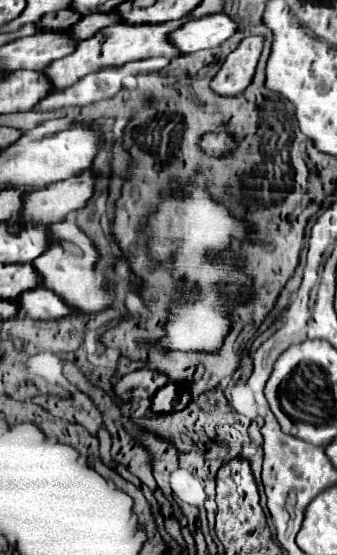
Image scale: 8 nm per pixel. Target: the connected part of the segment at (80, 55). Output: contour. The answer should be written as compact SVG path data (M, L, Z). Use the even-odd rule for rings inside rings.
M185 19L179 21L169 21L169 23L159 23L159 25L123 25L117 23L113 27L105 27L105 31L97 31L91 39L85 39L77 45L77 51L73 55L67 55L65 59L57 59L45 67L45 75L53 79L53 91L63 91L65 87L71 87L77 83L77 79L83 79L85 75L93 71L101 71L105 67L123 67L129 61L141 61L149 57L167 57L173 59L179 55L179 51L167 43L167 33L177 29Z

